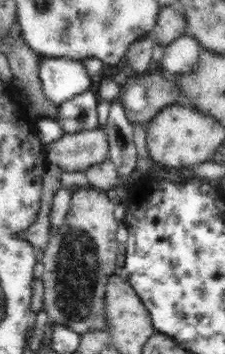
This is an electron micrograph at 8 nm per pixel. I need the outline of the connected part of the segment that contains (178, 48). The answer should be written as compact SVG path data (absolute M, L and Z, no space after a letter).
M192 36L180 37L166 46L159 68L162 72L174 73L174 75L190 73L198 69L200 49L202 47L199 42Z

